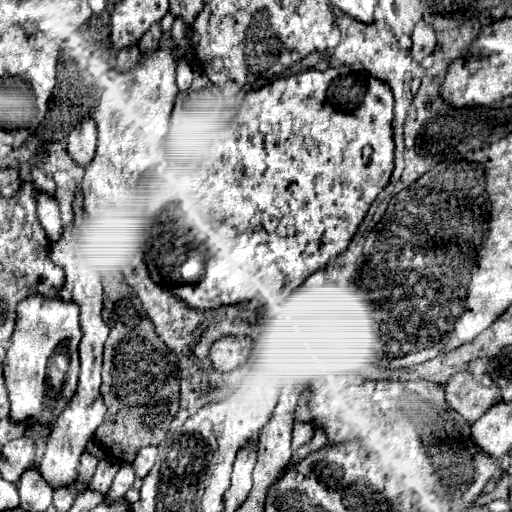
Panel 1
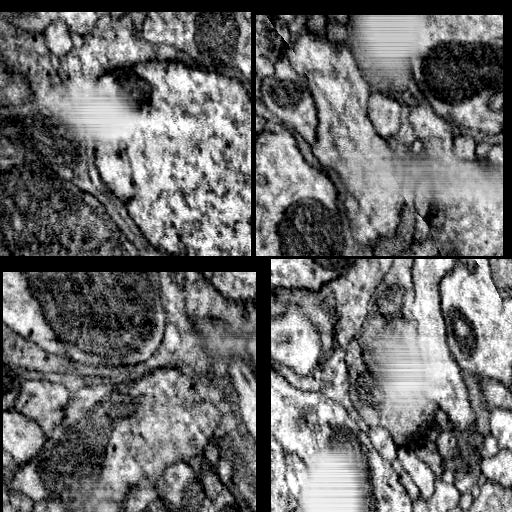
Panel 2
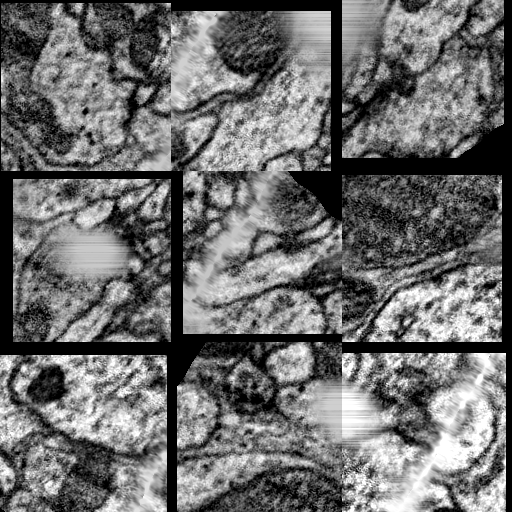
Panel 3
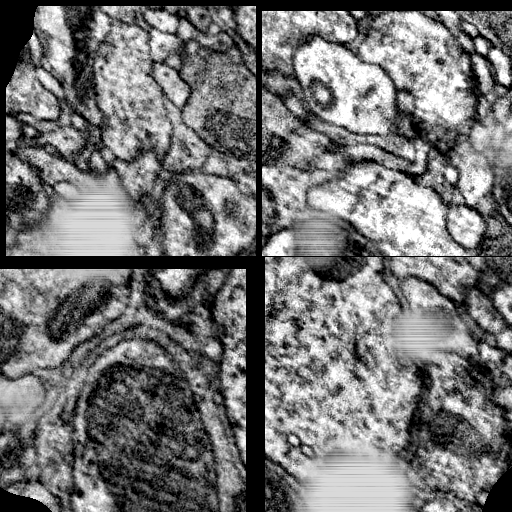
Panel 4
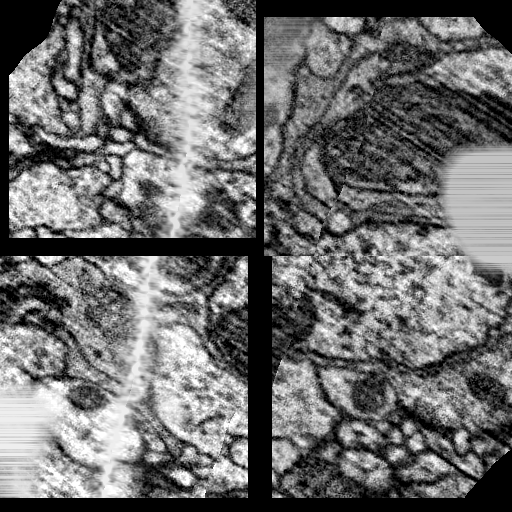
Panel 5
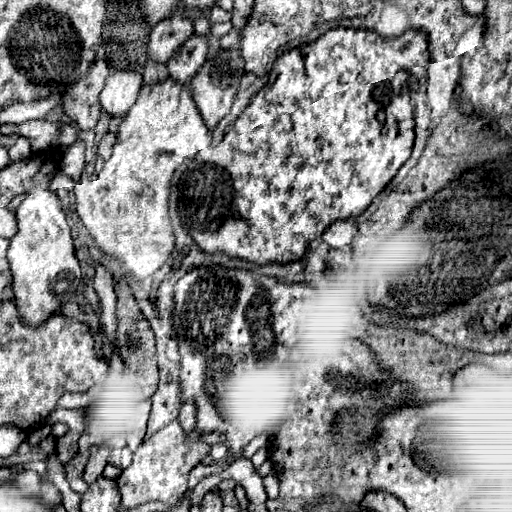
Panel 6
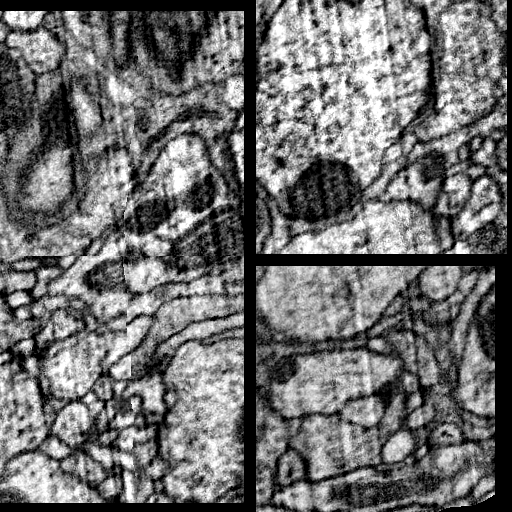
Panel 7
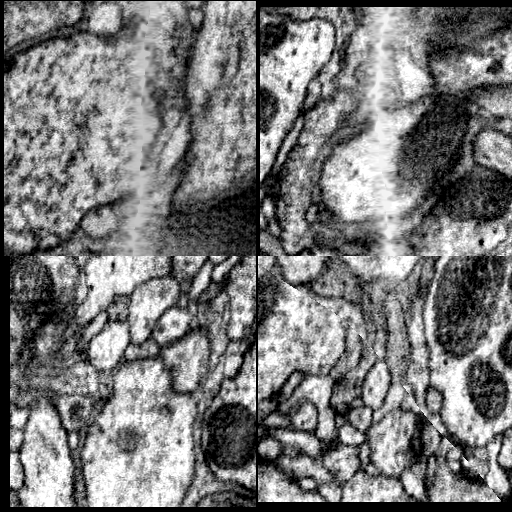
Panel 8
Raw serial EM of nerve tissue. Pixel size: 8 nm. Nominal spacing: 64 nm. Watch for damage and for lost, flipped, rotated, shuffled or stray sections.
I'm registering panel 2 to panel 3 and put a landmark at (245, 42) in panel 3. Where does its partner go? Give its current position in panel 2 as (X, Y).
(300, 223)

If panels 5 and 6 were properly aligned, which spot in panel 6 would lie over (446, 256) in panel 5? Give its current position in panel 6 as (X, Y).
(355, 122)

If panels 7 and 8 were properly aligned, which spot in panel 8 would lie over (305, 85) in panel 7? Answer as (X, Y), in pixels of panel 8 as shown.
(66, 169)

